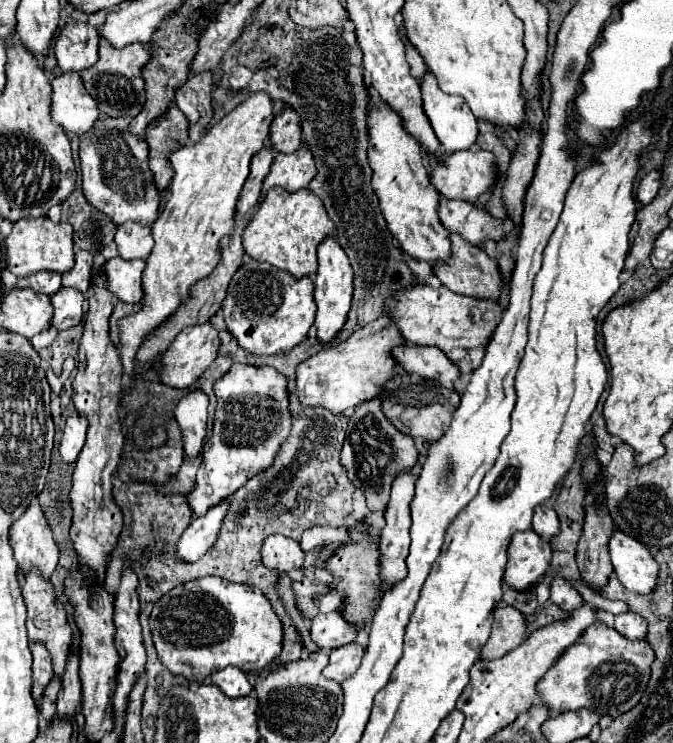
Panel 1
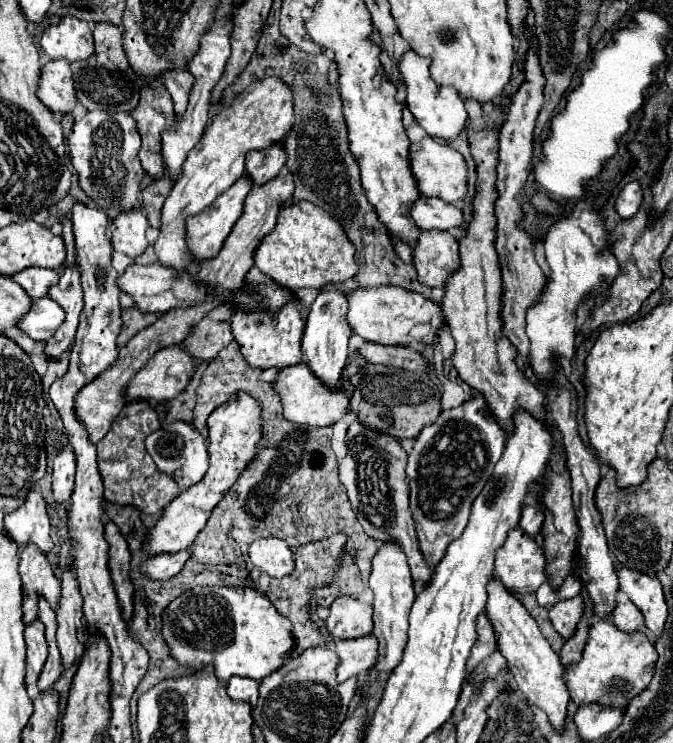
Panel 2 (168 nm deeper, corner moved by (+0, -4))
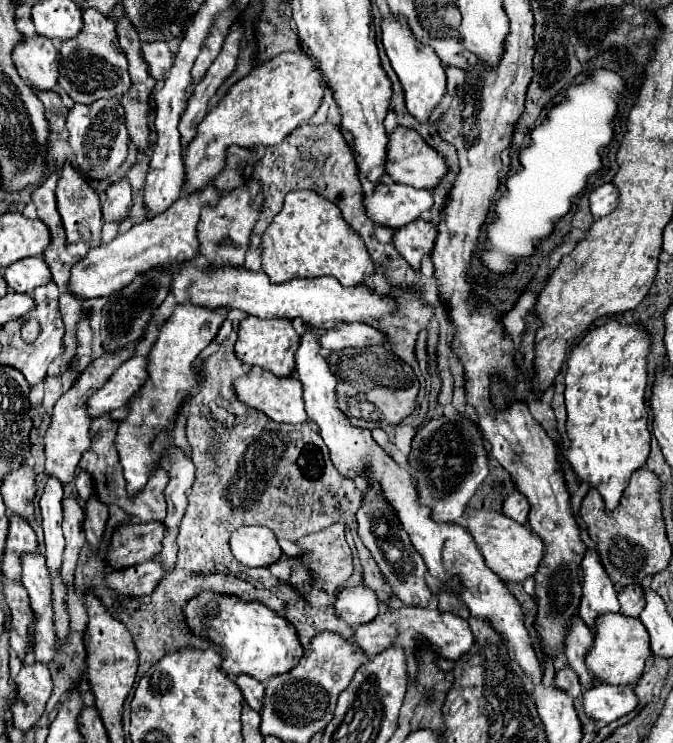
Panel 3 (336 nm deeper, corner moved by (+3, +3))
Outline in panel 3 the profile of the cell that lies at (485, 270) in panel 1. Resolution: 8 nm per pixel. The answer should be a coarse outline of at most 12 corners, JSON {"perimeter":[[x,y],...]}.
{"perimeter":[[419,217],[393,233],[413,269],[433,251],[437,229]]}

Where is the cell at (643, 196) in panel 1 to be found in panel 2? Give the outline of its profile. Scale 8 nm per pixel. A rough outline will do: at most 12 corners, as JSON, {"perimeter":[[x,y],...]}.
{"perimeter":[[640,182],[624,186],[616,200],[622,218],[632,218],[644,204]]}

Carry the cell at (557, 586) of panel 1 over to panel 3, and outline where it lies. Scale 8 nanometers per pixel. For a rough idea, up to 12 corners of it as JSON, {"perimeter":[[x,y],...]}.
{"perimeter":[[575,617],[567,635],[567,661],[583,689],[595,685],[585,667],[593,631]]}

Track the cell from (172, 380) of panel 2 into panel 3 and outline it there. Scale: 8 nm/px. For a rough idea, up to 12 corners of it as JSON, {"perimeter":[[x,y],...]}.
{"perimeter":[[131,357],[87,401],[89,417],[127,405],[145,383],[147,357]]}

